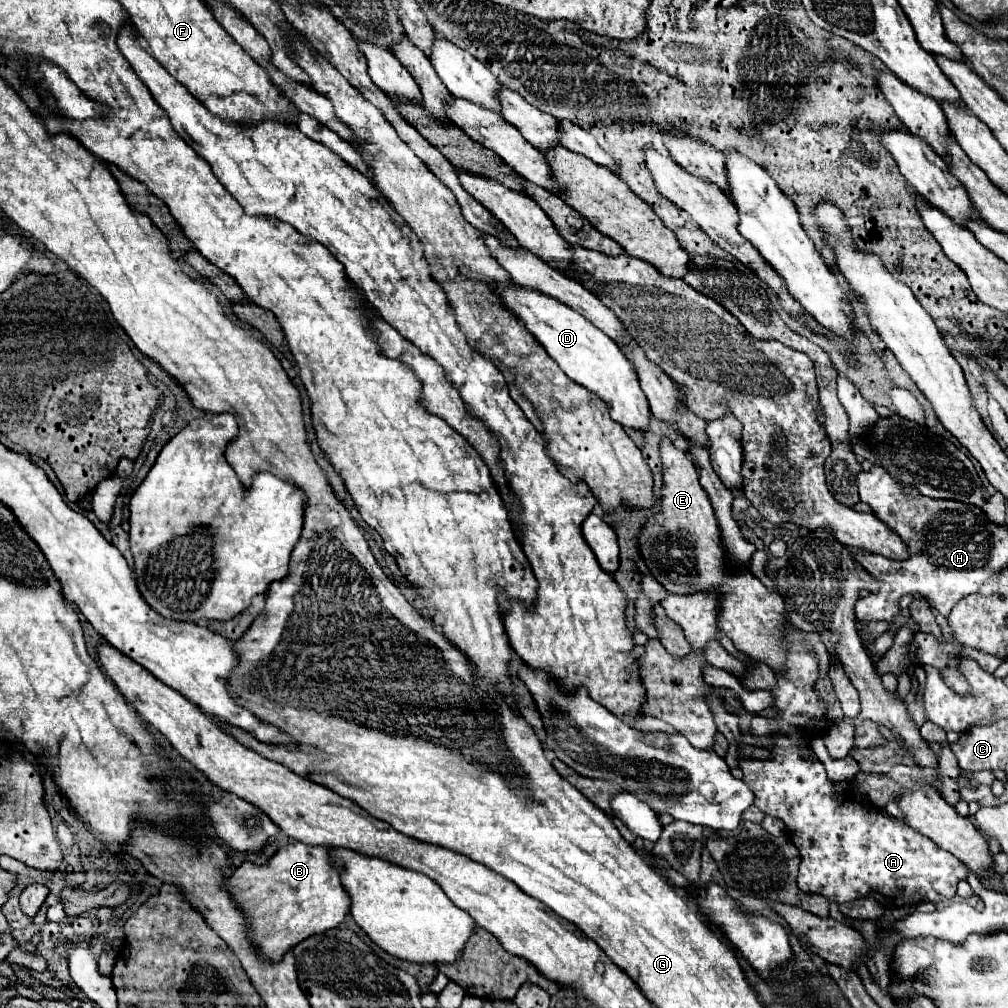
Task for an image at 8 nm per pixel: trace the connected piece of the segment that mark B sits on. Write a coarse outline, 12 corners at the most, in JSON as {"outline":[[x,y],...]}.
{"outline":[[296,840],[226,886],[274,962],[350,912],[324,846]]}

